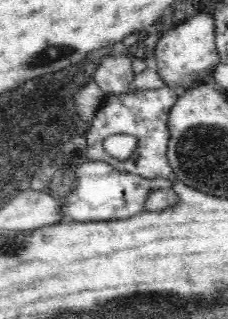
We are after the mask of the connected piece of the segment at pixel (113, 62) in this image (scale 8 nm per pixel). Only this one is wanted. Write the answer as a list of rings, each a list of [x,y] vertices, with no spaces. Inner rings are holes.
[[[107,56],[101,62],[95,74],[95,82],[99,84],[105,95],[121,96],[132,90],[131,82],[136,74],[131,69],[131,61],[127,56]]]

